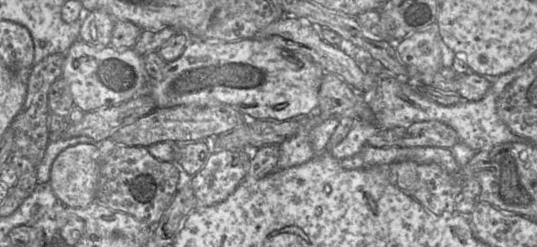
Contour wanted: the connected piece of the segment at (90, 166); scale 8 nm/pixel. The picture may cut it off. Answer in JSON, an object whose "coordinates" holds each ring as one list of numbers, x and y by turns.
{"coordinates":[[77,144,56,157,49,184,62,204,81,208,96,201,98,179,98,145]]}

